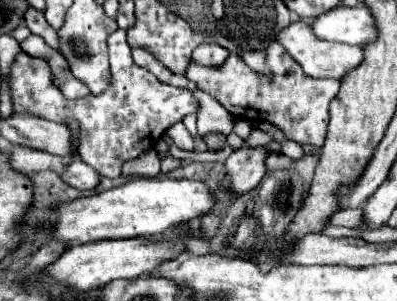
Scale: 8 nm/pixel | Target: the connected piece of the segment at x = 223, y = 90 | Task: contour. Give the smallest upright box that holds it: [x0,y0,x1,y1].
[185,41,339,147]

